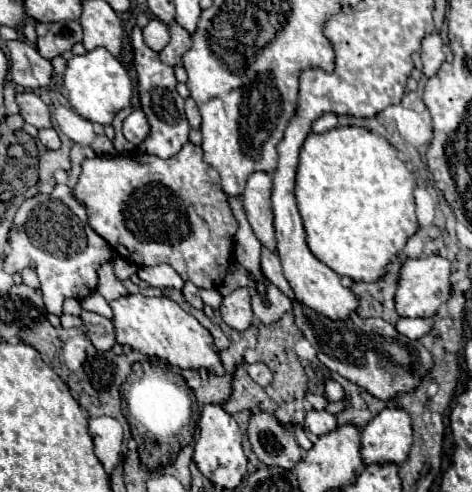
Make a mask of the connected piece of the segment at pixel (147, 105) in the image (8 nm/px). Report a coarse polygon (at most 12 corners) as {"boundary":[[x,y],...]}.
{"boundary":[[133,28],[133,66],[151,134],[139,146],[171,158],[189,142],[173,68]]}

